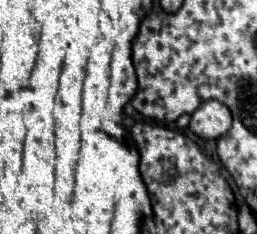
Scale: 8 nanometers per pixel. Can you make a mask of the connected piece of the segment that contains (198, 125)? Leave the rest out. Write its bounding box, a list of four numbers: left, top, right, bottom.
[188,100,232,138]

